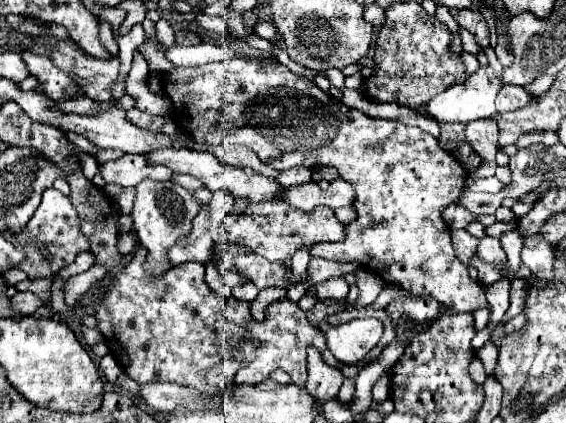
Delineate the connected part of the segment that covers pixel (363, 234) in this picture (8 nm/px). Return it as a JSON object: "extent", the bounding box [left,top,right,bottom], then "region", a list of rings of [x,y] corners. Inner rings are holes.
{"extent":[165,57,487,315],"region":[[[237,57],[201,67],[173,67],[165,77],[165,93],[171,99],[173,117],[197,143],[245,145],[253,149],[265,165],[279,171],[295,165],[309,169],[329,165],[355,187],[357,199],[353,205],[357,209],[357,219],[347,225],[345,239],[339,243],[313,245],[313,257],[331,259],[337,263],[355,263],[359,267],[365,265],[383,281],[401,285],[413,295],[429,293],[433,299],[447,305],[451,315],[487,307],[483,287],[479,281],[469,277],[467,267],[455,257],[449,227],[441,217],[443,209],[461,197],[467,173],[451,153],[437,145],[435,137],[427,135],[419,127],[407,127],[399,121],[373,119],[343,103],[335,103],[315,83],[297,77],[285,65],[273,61]],[[281,87],[293,89],[295,97],[291,101],[277,99],[277,89]]]}

